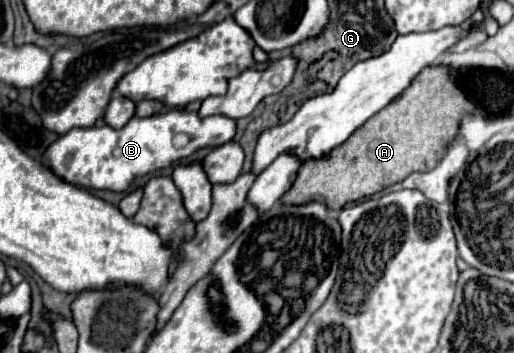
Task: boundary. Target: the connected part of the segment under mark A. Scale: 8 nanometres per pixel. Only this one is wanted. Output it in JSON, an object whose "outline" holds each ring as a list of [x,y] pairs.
{"outline":[[[430,65],[414,77],[398,99],[392,99],[382,111],[358,127],[346,143],[334,147],[322,159],[308,159],[282,201],[300,205],[316,195],[330,209],[340,211],[346,203],[370,197],[414,171],[430,171],[442,161],[450,143],[456,139],[462,117],[470,113],[474,113],[474,103],[466,97],[458,81],[452,79],[450,69],[446,65]]]}

